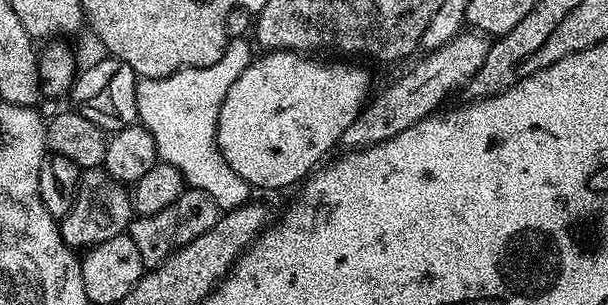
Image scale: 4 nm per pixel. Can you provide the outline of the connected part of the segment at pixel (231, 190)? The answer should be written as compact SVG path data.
M247 37L234 38L224 47L222 60L218 60L218 64L202 68L186 66L170 76L140 78L136 83L136 116L139 125L144 126L154 138L157 159L178 168L185 183L193 190L206 192L206 196L210 196L210 200L214 200L214 204L222 212L237 210L254 194L253 187L242 180L242 176L238 176L238 172L234 172L230 164L226 164L216 139L220 105L226 100L226 92L230 92L230 84L234 84L234 80L238 80L238 76L242 76L242 72L246 72L248 65L253 62L252 50L254 51L253 43Z

